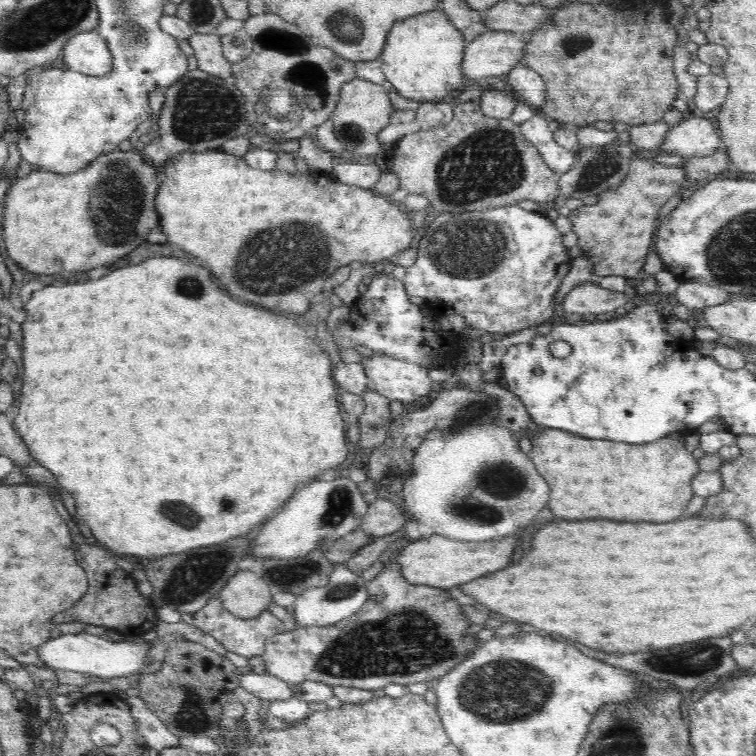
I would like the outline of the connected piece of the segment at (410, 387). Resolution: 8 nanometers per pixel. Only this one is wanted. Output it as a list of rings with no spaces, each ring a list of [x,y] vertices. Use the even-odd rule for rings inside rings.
[[[374,353],[359,363],[373,382],[373,391],[389,400],[410,406],[432,390],[428,368],[414,362]]]

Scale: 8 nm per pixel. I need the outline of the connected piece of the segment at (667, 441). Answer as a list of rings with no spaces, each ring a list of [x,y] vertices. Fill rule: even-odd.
[[[546,428],[538,438],[532,438],[532,460],[538,472],[550,484],[550,508],[562,520],[608,518],[626,522],[670,522],[686,513],[686,506],[694,496],[691,480],[700,470],[692,457],[690,441],[677,436],[662,437],[644,446],[630,446],[624,442],[580,438],[562,430]]]

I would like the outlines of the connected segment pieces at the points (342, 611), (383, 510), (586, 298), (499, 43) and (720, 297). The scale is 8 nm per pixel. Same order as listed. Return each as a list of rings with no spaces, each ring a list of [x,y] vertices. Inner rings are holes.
[[[343,563],[336,564],[326,586],[307,588],[296,597],[292,607],[295,614],[294,626],[334,626],[338,621],[352,616],[362,609],[369,599],[365,584],[360,573],[348,570]]]
[[[369,497],[368,503],[367,514],[359,527],[362,532],[372,538],[381,538],[404,530],[407,520],[394,498]]]
[[[594,281],[576,286],[564,298],[562,310],[574,314],[600,314],[624,307],[630,300],[624,293],[606,290]]]
[[[487,30],[482,36],[478,36],[476,40],[472,40],[465,46],[464,59],[460,67],[462,76],[467,83],[483,82],[489,76],[505,79],[512,67],[516,66],[518,62],[523,62],[524,56],[526,56],[526,47],[527,43],[516,39],[512,32]]]
[[[690,281],[680,283],[680,286],[678,286],[678,289],[674,294],[673,301],[684,305],[691,310],[691,316],[686,322],[695,329],[697,321],[692,314],[694,310],[702,310],[708,306],[724,304],[730,302],[734,297],[735,296],[732,296],[719,288],[698,281]]]

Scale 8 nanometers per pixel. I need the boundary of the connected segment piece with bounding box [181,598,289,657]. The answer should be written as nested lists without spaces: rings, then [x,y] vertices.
[[[220,598],[210,599],[198,612],[182,613],[181,620],[193,624],[196,628],[202,630],[202,632],[206,632],[206,634],[214,636],[227,651],[245,657],[262,655],[265,651],[265,644],[268,638],[289,629],[287,624],[278,620],[268,610],[251,619],[238,618],[224,608]]]

